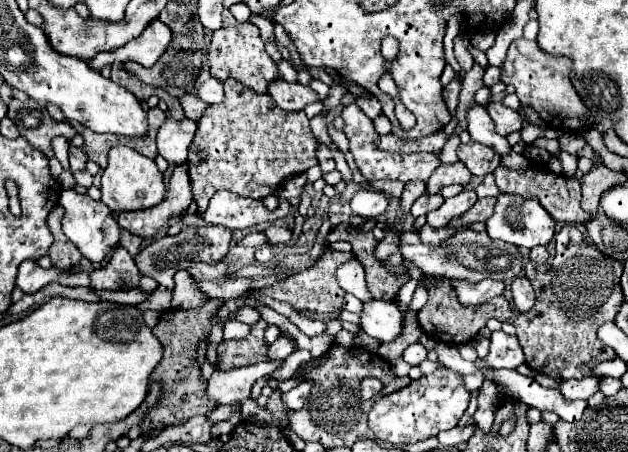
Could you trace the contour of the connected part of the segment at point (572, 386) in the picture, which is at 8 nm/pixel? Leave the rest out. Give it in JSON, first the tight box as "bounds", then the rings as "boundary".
{"bounds":[561,375,601,399],"boundary":[[[591,375],[581,381],[561,381],[561,393],[567,399],[589,399],[599,391],[601,375]]]}

